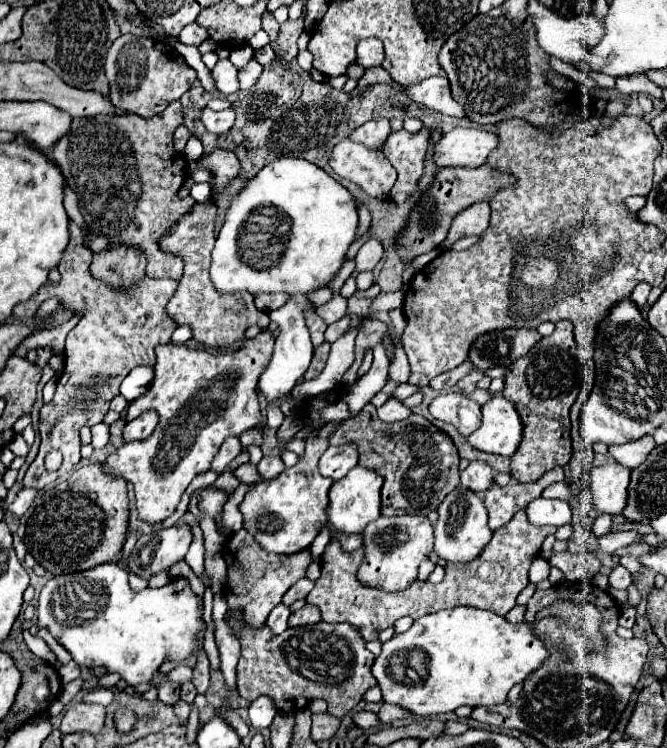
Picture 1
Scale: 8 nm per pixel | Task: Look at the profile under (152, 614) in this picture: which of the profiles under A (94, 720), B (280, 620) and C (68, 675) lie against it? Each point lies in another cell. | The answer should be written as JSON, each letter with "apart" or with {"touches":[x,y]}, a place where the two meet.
{"A":"apart","B":"apart","C":{"touches":[78,664]}}

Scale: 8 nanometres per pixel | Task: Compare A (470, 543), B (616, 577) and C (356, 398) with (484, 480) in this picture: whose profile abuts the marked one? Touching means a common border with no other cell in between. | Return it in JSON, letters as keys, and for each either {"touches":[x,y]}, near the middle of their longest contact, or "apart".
{"A":{"touches":[470,489]},"B":"apart","C":"apart"}

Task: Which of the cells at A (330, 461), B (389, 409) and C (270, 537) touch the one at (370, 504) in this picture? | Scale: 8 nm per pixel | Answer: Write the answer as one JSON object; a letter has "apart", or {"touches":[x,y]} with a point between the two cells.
{"A":{"touches":[346,473]},"B":"apart","C":{"touches":[328,503]}}

